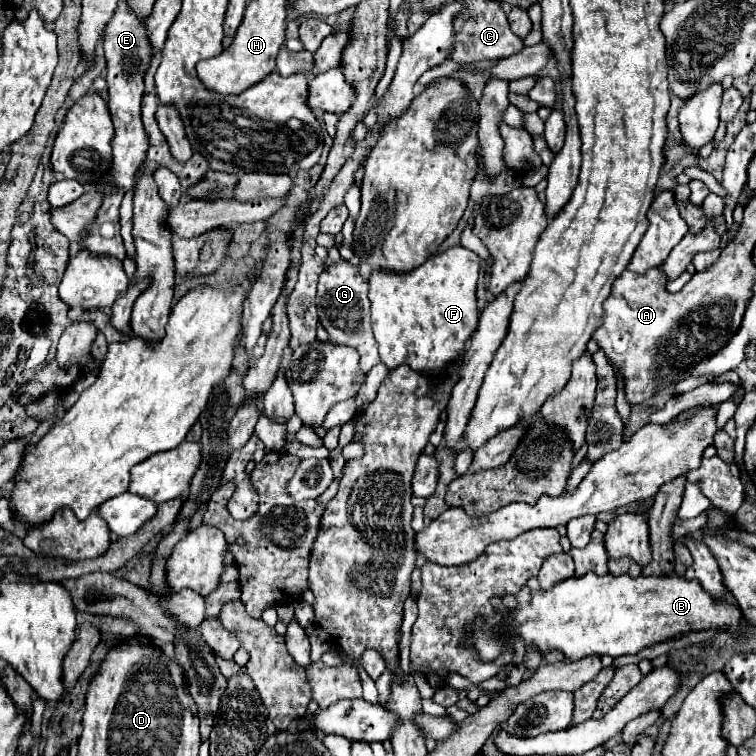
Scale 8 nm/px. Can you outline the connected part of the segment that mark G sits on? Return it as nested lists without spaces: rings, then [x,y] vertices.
[[[339,261],[323,271],[317,287],[317,309],[319,309],[319,321],[329,333],[329,341],[335,345],[347,345],[357,349],[357,353],[361,355],[359,367],[363,373],[367,373],[371,367],[379,363],[377,341],[373,337],[371,317],[369,317],[367,281],[361,277],[359,269],[353,263]]]

